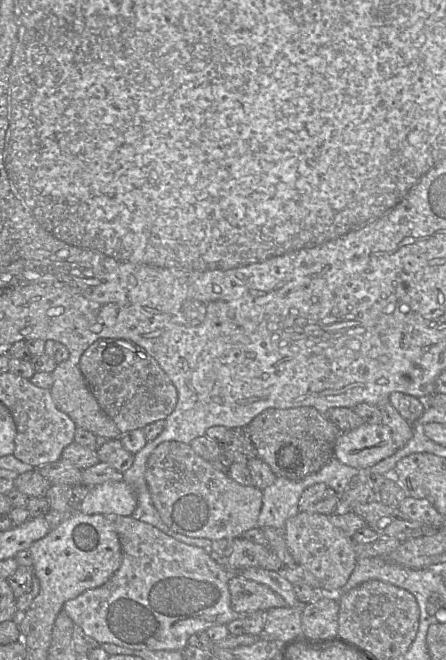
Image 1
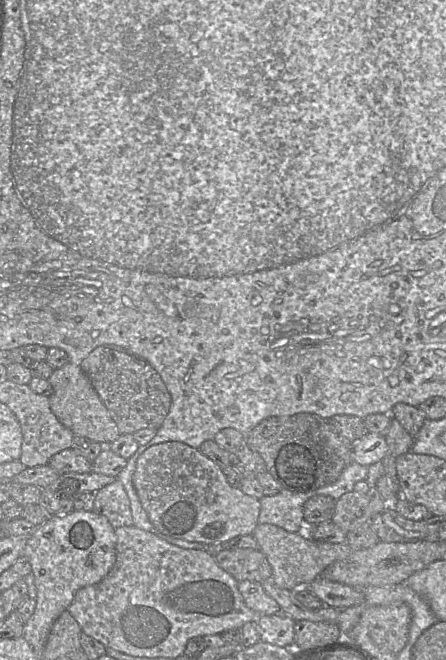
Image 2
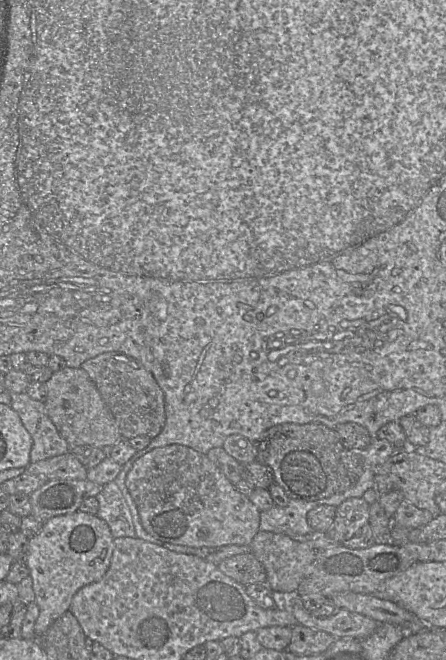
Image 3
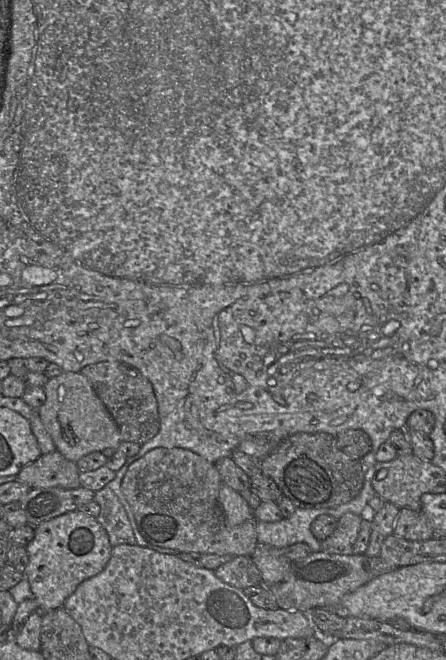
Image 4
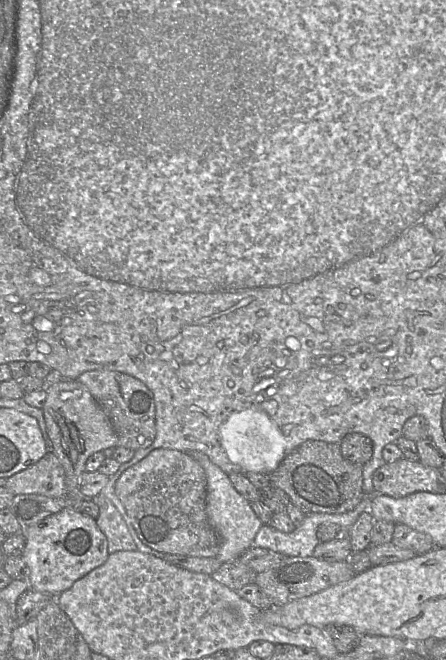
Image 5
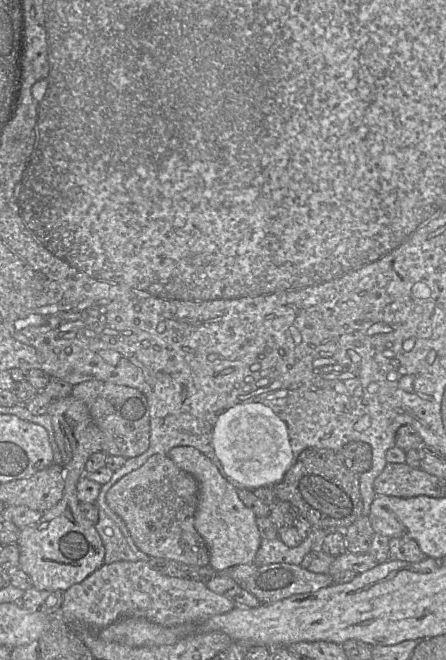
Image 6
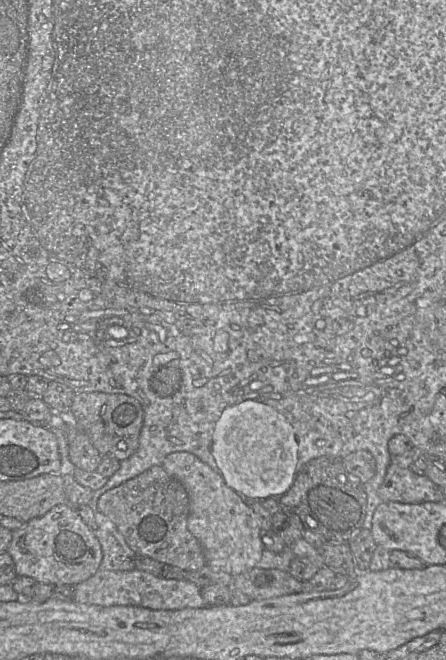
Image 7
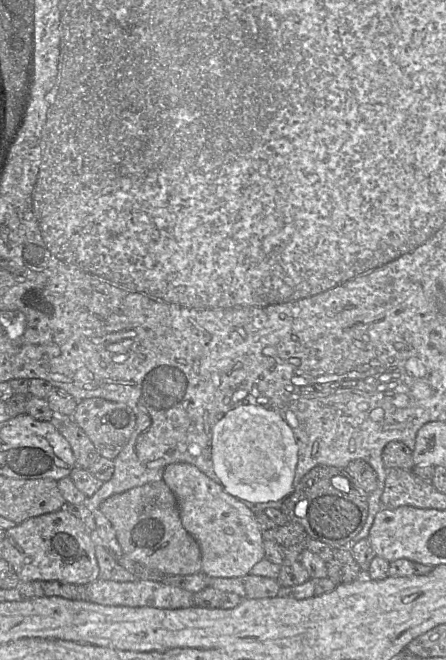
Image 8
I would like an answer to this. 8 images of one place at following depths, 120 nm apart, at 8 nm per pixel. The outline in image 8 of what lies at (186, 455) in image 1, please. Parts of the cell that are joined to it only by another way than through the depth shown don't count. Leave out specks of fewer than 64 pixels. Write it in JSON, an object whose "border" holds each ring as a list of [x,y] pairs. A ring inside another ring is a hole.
{"border":[[[163,480],[112,495],[102,502],[100,510],[112,524],[124,556],[165,576],[201,571],[200,547],[183,527],[177,499]]]}

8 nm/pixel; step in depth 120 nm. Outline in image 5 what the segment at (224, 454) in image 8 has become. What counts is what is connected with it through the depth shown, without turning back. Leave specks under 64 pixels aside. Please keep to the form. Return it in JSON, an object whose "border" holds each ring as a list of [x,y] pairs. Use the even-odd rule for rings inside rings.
{"border":[[[245,409],[232,413],[220,426],[219,440],[228,459],[240,466],[244,473],[269,475],[286,456],[284,435],[268,414],[258,409]]]}

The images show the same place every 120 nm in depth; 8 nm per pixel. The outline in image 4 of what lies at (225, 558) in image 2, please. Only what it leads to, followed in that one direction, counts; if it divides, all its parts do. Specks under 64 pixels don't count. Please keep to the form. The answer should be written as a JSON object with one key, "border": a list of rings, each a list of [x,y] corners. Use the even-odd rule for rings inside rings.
{"border":[[[235,556],[213,572],[224,583],[239,589],[262,585],[261,572],[250,556]]]}

